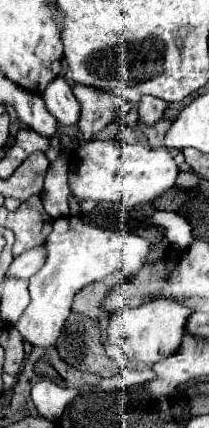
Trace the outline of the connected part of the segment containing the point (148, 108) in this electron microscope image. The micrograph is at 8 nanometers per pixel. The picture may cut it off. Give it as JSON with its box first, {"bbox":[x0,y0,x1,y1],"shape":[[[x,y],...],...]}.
{"bbox":[140,95,168,125],"shape":[[[144,95],[144,99],[140,101],[140,121],[146,125],[158,123],[162,119],[166,107],[168,107],[166,101],[152,97],[152,95]]]}

